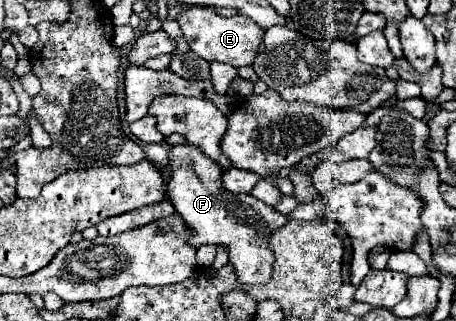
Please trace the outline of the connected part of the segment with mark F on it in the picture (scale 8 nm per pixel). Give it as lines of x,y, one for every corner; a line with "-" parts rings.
178,144
170,148
170,168
172,178
168,180
168,194
176,212
192,228
190,244
214,244
224,246
228,252
228,262
236,270
240,284
266,284
272,278
274,252
270,250
270,234
288,218
276,212
272,206
242,194
232,194
222,188
222,168
208,160
198,148
190,144

